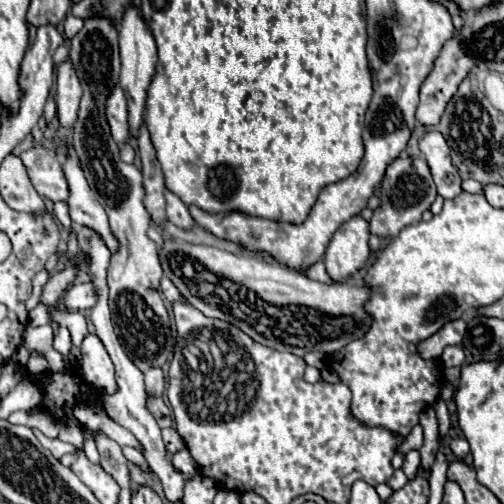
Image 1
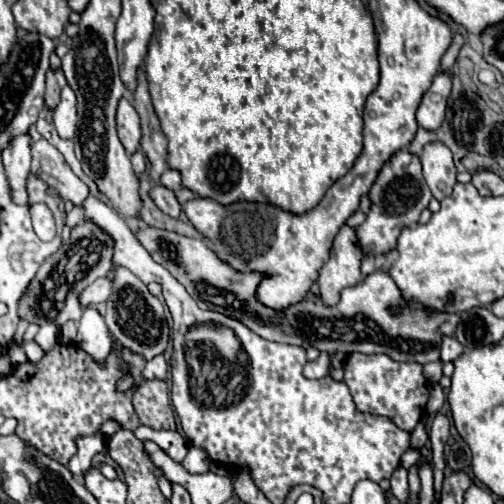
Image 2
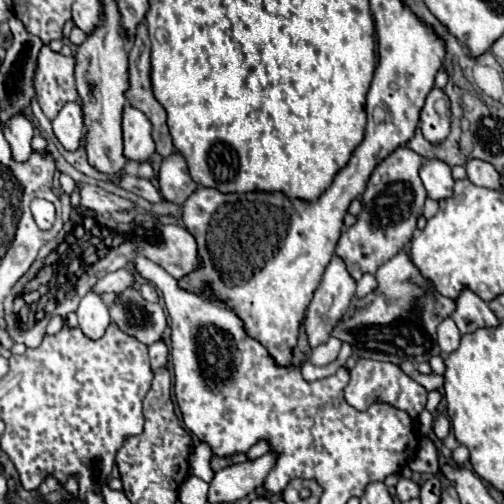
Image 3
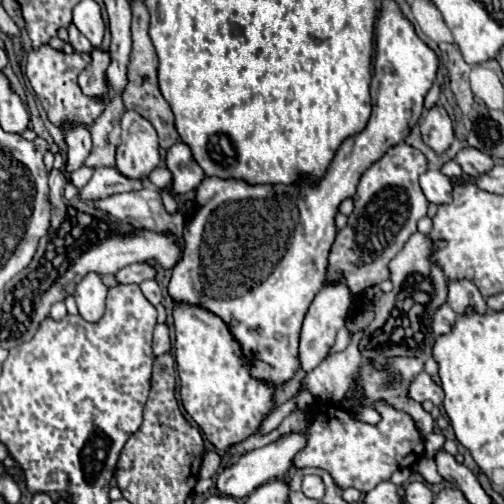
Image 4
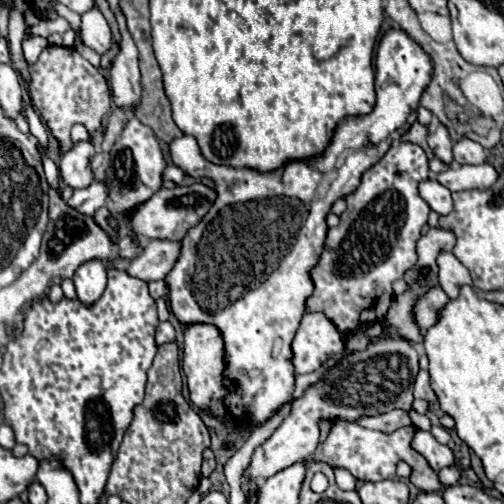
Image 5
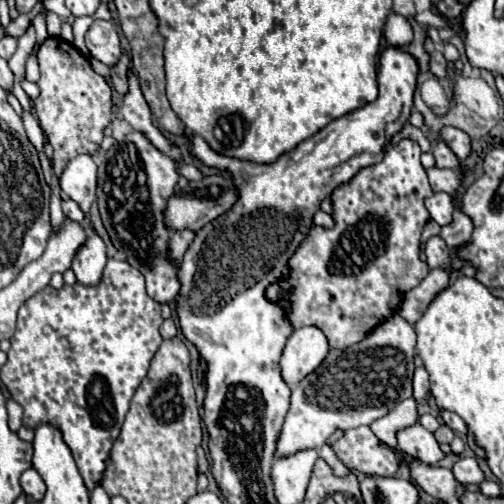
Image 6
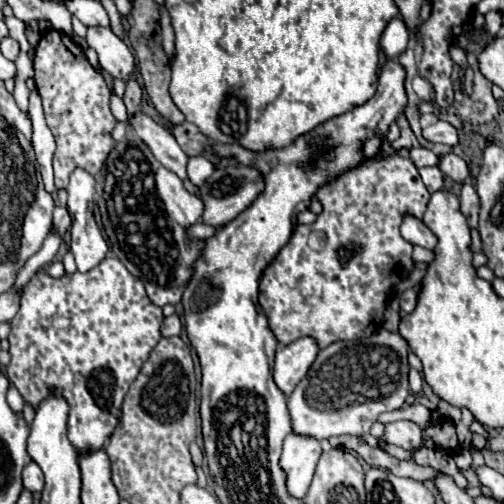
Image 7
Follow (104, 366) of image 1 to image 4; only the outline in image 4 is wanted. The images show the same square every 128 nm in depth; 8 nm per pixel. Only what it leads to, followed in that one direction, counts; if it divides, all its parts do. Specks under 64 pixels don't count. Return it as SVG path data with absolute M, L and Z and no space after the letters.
M88 274L76 288L76 304L86 322L98 322L106 310L108 288L96 274Z

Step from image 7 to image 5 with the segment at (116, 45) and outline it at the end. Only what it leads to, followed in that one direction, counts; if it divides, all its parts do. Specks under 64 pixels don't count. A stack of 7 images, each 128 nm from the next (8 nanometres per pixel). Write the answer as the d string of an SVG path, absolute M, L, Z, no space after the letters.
M96 6L82 14L82 40L86 46L94 48L98 54L104 54L110 48L112 32L108 28L106 18Z

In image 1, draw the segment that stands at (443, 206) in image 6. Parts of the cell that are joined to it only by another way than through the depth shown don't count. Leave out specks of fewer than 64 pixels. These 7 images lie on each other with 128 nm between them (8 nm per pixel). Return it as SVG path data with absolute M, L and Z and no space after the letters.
M428 130L418 140L418 146L432 170L434 182L438 186L438 194L442 198L456 198L462 192L460 188L462 180L450 162L450 148L444 136L438 130Z

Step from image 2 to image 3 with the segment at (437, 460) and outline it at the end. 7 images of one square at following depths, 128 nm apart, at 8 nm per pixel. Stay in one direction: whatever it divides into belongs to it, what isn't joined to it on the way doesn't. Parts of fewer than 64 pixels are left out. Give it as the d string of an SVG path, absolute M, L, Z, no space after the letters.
M438 416L438 418L434 420L434 434L436 434L436 438L438 438L438 440L444 440L449 433L450 422L448 421L448 418Z

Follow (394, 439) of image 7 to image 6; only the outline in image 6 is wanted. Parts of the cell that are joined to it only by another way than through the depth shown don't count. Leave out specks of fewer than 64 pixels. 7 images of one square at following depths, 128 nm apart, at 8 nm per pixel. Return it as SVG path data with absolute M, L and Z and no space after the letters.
M422 424L408 426L398 432L398 446L404 450L408 456L414 456L422 460L424 464L438 464L446 454L442 452L440 444L436 442L434 434L428 432Z

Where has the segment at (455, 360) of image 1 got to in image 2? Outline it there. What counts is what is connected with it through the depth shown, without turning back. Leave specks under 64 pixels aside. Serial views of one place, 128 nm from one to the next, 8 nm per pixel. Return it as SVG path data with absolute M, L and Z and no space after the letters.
M444 338L442 340L442 362L454 362L456 358L460 358L464 352L462 344L456 338Z

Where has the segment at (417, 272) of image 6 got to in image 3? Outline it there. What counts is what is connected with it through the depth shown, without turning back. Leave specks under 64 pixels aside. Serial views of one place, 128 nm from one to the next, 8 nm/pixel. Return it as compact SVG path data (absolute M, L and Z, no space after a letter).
M400 146L372 172L368 186L362 194L364 208L358 214L358 222L340 236L336 246L336 254L346 262L348 272L354 280L360 280L364 272L374 274L376 268L396 256L414 236L416 220L422 214L426 200L426 192L418 176L420 166L422 156L418 156L406 146Z

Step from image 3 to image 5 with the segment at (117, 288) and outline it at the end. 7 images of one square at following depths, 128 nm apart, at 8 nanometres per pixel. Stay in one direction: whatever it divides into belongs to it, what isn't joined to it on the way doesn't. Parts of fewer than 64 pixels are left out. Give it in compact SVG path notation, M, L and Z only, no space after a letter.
M142 240L142 242L148 242L148 250L144 250L142 256L132 260L126 272L144 282L164 280L166 274L172 270L174 262L178 260L180 244L168 240Z

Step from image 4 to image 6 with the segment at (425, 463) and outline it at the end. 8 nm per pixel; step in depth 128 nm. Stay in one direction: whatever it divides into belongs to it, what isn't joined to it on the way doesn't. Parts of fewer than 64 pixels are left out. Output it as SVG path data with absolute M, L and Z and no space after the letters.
M458 458L452 466L452 474L460 484L478 484L484 480L484 472L480 470L476 458Z

